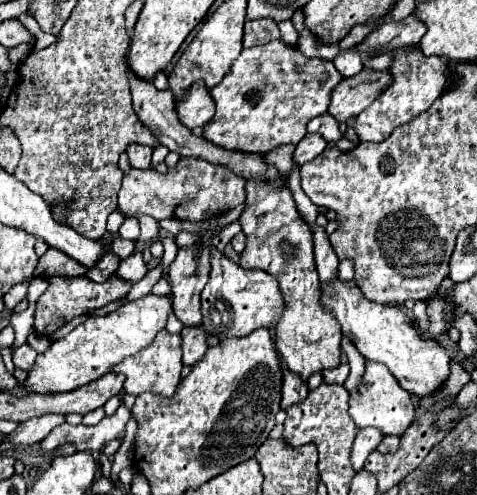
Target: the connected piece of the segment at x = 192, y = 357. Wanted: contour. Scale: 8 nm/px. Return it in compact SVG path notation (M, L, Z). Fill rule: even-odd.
M184 327L182 335L182 363L194 365L200 361L208 349L208 333L202 327Z

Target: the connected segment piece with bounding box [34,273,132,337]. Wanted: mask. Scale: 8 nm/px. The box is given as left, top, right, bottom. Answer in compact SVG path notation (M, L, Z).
M112 273L108 277L108 281L104 281L104 283L94 283L86 275L80 275L80 277L48 277L48 289L44 291L44 295L36 303L34 331L38 335L50 337L60 327L70 323L74 317L78 317L78 315L82 315L86 311L100 309L100 307L108 305L110 301L122 299L124 295L128 295L130 289L132 289L132 281L126 281L126 279L118 277L116 273Z

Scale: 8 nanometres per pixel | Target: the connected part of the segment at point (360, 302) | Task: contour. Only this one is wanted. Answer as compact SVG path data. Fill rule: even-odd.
M338 275L328 283L320 283L320 303L324 311L336 317L342 333L352 339L360 355L368 361L386 365L400 387L404 387L408 393L414 393L416 397L428 397L438 391L442 381L448 377L450 357L446 349L436 339L424 339L400 305L382 305L368 301L354 279L342 281Z

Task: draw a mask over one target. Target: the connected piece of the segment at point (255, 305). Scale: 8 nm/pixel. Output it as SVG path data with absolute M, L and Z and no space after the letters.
M214 253L210 281L202 291L202 325L210 335L226 339L238 335L244 337L258 327L274 329L282 305L284 301L280 295L280 287L272 275L264 271L244 269L228 259L224 253Z

